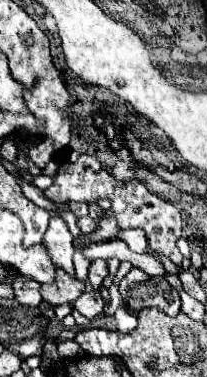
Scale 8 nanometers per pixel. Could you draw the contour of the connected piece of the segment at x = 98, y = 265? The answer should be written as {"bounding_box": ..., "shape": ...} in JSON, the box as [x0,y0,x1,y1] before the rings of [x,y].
{"bounding_box":[89,259,109,291],"shape":[[[95,259],[95,261],[91,261],[90,266],[91,267],[89,267],[89,281],[91,281],[93,289],[95,289],[95,291],[99,291],[99,285],[103,283],[105,275],[109,273],[109,271],[107,271],[107,263],[105,263],[103,259]]]}

